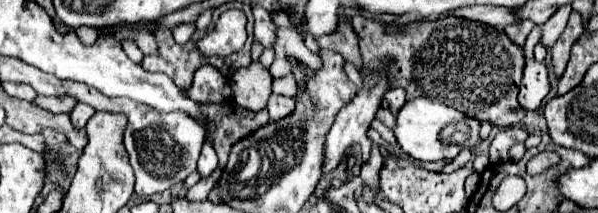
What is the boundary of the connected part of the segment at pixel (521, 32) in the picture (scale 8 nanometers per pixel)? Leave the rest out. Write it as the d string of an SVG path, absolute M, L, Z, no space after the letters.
M527 19L527 21L519 21L519 23L513 23L513 25L507 25L507 27L505 27L505 33L509 35L509 39L511 39L513 43L523 45L533 27L535 27L535 23L531 23L531 21Z

